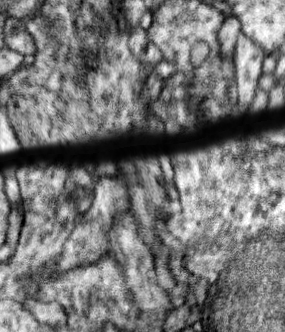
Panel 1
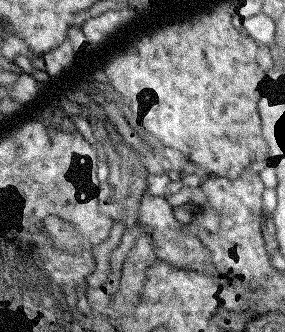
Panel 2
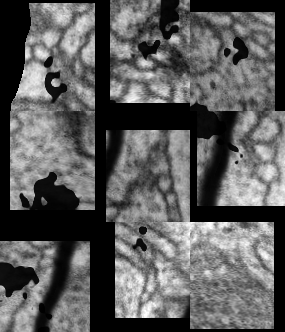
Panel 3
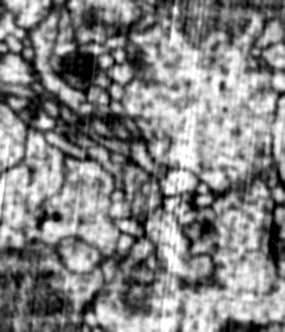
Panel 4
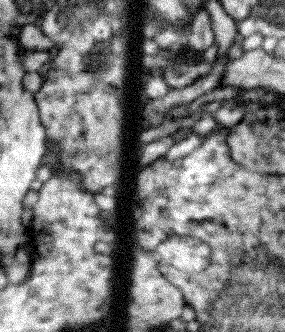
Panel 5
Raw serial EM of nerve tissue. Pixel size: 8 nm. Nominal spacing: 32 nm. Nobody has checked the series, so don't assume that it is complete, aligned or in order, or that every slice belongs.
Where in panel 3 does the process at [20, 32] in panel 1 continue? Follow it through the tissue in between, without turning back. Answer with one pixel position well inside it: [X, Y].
[268, 131]

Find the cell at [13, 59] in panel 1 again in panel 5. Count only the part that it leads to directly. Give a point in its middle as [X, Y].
[31, 61]

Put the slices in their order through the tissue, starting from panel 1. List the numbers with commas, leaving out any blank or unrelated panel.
1, 2, 4, 5, 3

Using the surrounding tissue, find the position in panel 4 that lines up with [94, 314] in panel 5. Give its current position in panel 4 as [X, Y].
[234, 318]

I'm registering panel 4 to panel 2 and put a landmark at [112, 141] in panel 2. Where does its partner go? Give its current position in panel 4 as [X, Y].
[131, 172]

